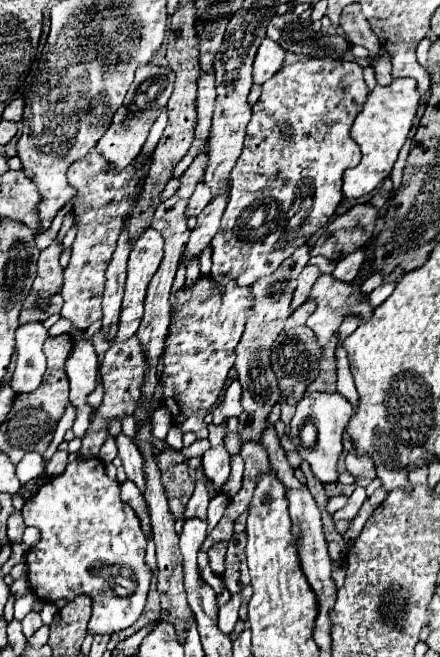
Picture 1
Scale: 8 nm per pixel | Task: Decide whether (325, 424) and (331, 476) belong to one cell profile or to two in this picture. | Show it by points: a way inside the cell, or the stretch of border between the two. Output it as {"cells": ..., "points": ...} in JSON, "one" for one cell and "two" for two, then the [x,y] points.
{"cells":"one","points":[[328,450]]}

